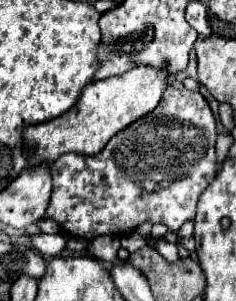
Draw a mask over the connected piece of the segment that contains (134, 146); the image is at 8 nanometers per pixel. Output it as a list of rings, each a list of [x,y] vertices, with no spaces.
[[[169,81],[159,105],[113,135],[105,149],[93,157],[79,153],[65,153],[51,163],[49,173],[53,179],[47,219],[61,225],[67,235],[93,239],[99,235],[121,237],[135,231],[141,223],[163,223],[169,231],[179,231],[185,221],[195,219],[195,205],[201,191],[217,175],[215,155],[215,117],[201,93],[189,91],[181,81]]]

